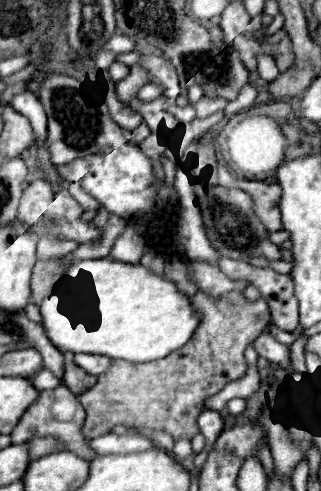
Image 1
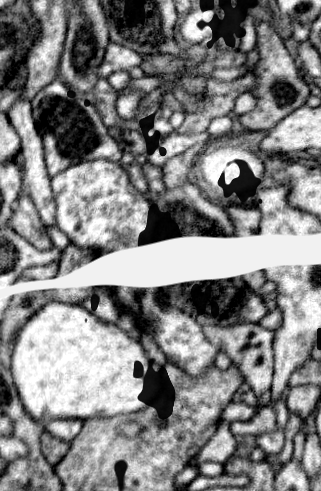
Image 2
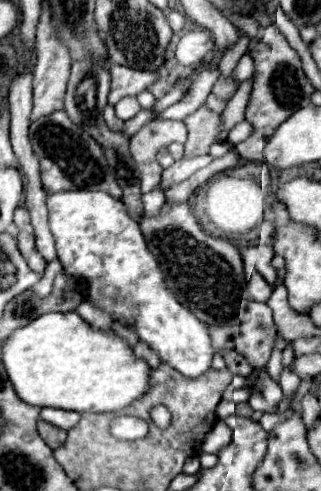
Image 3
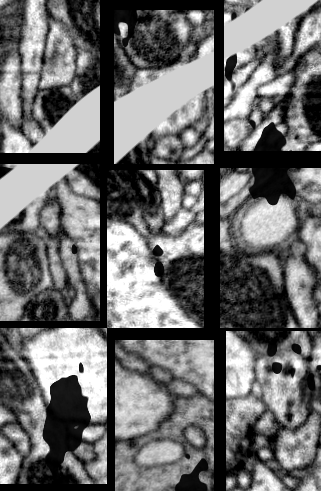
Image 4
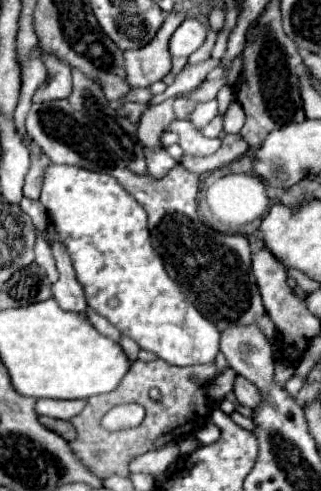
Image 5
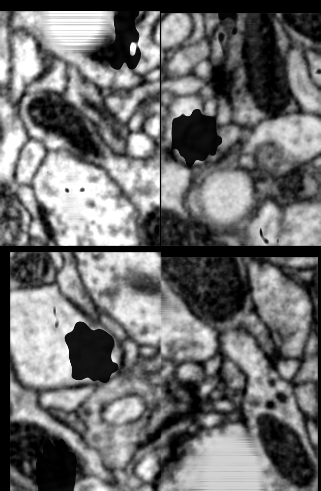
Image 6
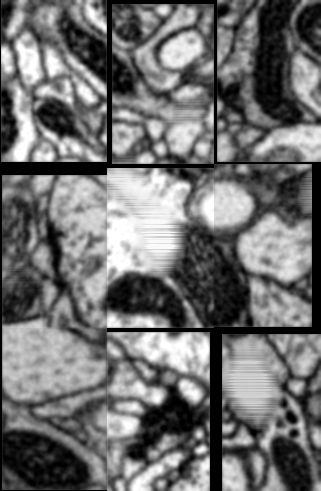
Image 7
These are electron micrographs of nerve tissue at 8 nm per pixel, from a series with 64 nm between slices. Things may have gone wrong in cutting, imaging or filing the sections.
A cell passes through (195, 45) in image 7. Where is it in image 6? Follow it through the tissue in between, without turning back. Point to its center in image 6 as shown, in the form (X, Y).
(171, 32)

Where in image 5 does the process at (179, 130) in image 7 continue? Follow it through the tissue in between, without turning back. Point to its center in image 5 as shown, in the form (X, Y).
(204, 114)

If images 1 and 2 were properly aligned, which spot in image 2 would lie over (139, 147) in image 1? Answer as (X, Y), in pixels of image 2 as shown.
(114, 166)

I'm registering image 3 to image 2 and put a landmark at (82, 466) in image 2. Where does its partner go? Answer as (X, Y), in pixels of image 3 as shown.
(81, 455)

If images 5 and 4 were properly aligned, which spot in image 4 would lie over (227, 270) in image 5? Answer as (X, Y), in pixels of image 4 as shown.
(261, 295)

